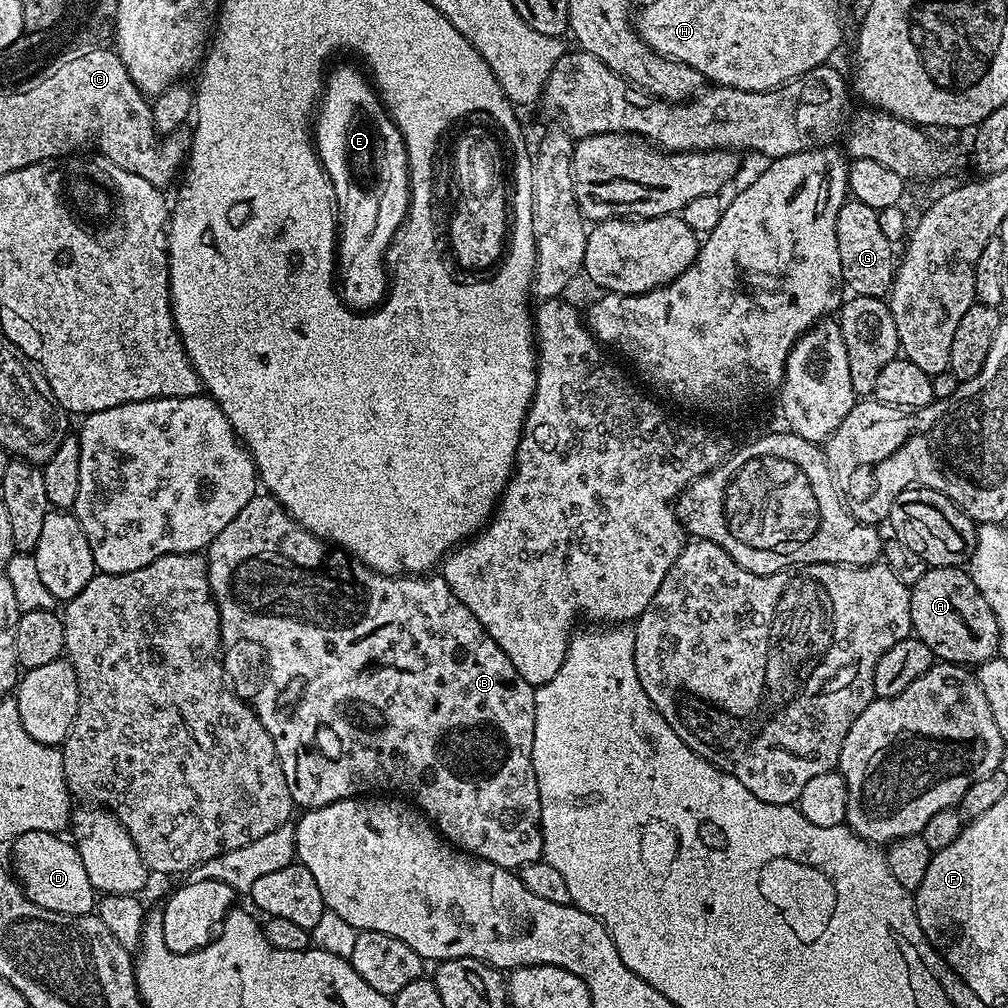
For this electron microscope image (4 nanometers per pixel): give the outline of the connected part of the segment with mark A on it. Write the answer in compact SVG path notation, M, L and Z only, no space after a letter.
M929 567L922 578L918 578L916 584L910 588L910 618L912 619L912 630L916 639L926 642L930 646L933 657L945 664L963 664L965 666L978 666L982 662L992 659L997 655L1000 647L1000 631L994 618L994 610L986 598L974 586L971 575L963 567L958 568L934 568Z

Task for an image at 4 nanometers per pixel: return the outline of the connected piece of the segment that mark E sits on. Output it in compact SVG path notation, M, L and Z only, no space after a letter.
M340 64L331 72L332 69L327 73L318 101L318 115L314 120L314 143L336 195L336 266L340 299L349 308L364 314L375 309L383 301L390 283L390 273L386 267L388 248L396 236L396 231L404 225L410 199L408 155L395 120L381 103L380 93L370 83L369 77L363 71L360 73L352 64Z

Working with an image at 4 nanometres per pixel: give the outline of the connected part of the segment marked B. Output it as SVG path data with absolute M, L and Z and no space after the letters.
M267 494L252 496L250 502L246 502L246 506L242 506L242 510L238 510L238 515L224 527L222 534L218 534L218 538L214 538L214 542L208 544L206 559L208 562L208 585L220 615L220 647L224 661L224 674L228 677L228 682L232 685L232 691L235 692L236 697L239 700L245 700L258 714L262 726L266 726L266 734L270 734L270 738L278 750L278 758L282 762L282 774L286 774L286 786L290 786L293 805L300 807L301 804L301 809L311 810L330 806L339 800L360 798L365 794L395 794L397 797L407 798L415 807L419 808L429 820L434 822L436 831L449 844L459 848L462 852L467 852L470 856L476 856L479 860L489 860L503 868L519 870L543 857L544 839L540 825L540 799L538 798L538 782L532 761L536 688L530 682L526 682L526 678L522 678L522 674L518 674L518 670L514 670L514 662L510 662L510 658L506 658L502 646L498 646L494 642L494 638L490 638L486 634L486 630L478 622L478 618L474 618L474 614L470 610L466 610L466 606L462 606L462 602L458 602L458 598L454 598L454 590L450 590L450 586L444 581L443 575L428 574L423 578L417 578L415 576L387 576L381 572L375 572L373 568L366 567L361 560L357 560L349 552L345 552L343 548L337 548L329 544L327 540L320 540L314 533L305 530L298 521L290 518L287 510L273 496Z

